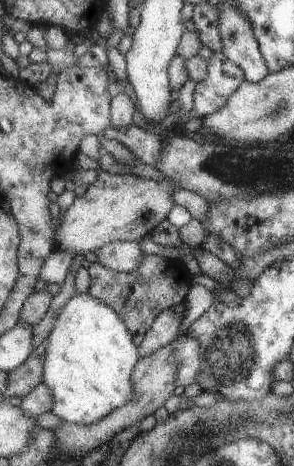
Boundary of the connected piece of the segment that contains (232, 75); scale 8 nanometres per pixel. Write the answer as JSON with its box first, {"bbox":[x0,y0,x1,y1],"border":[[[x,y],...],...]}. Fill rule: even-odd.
{"bbox":[193,49,243,118],"border":[[[221,49],[213,50],[211,57],[207,59],[205,77],[194,88],[193,112],[200,118],[213,114],[242,82],[243,69],[227,59]]]}

